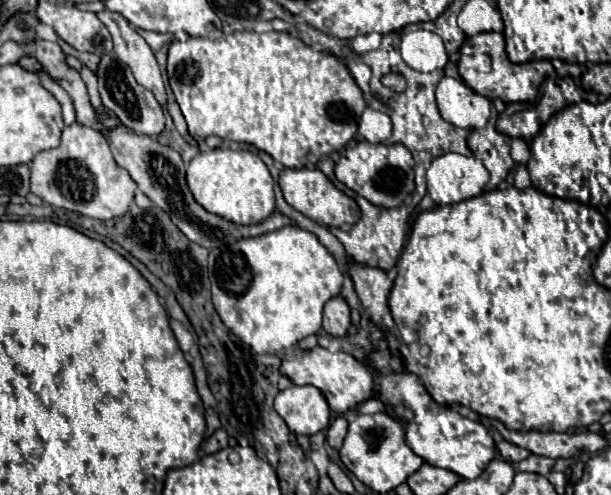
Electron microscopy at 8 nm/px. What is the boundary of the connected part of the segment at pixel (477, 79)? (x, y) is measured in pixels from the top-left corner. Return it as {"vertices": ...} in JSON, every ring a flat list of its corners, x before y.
{"vertices":[[482,32,472,38,466,38,460,48,458,72,462,80,478,94,494,100,500,98,504,102,530,102,538,98,538,88,544,76,528,62,528,64,512,64,504,52,504,36,500,32]]}

